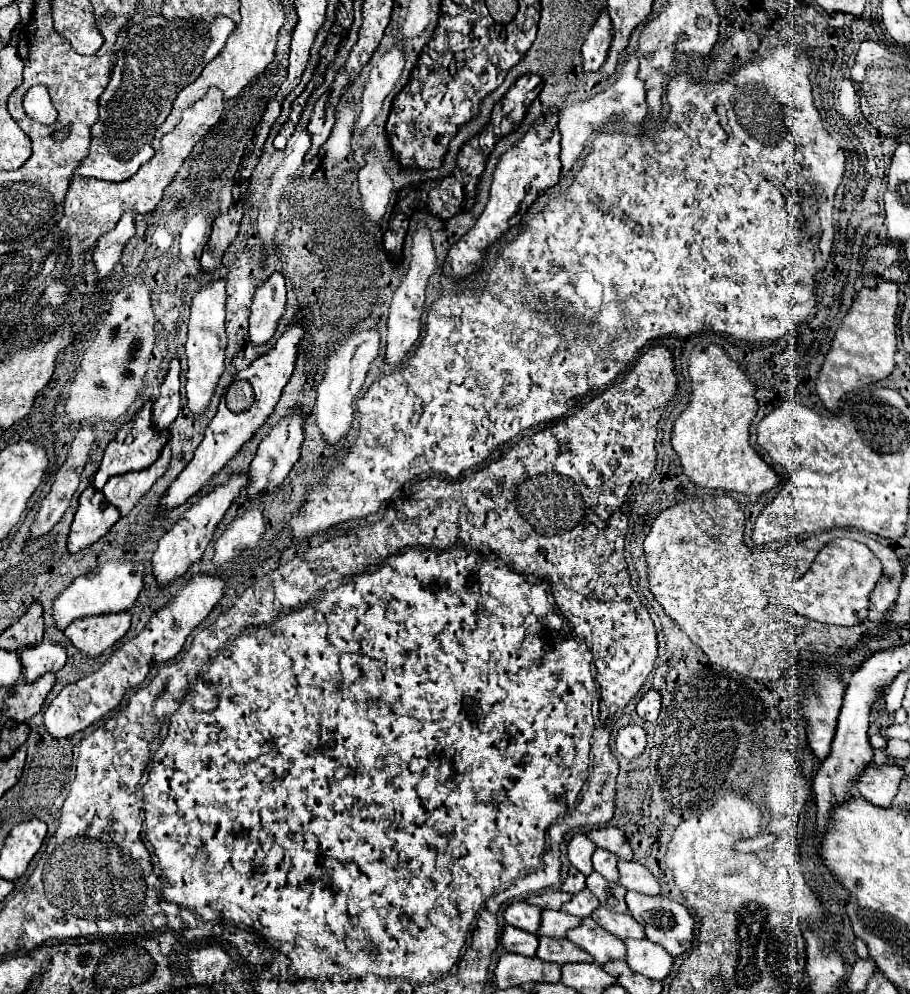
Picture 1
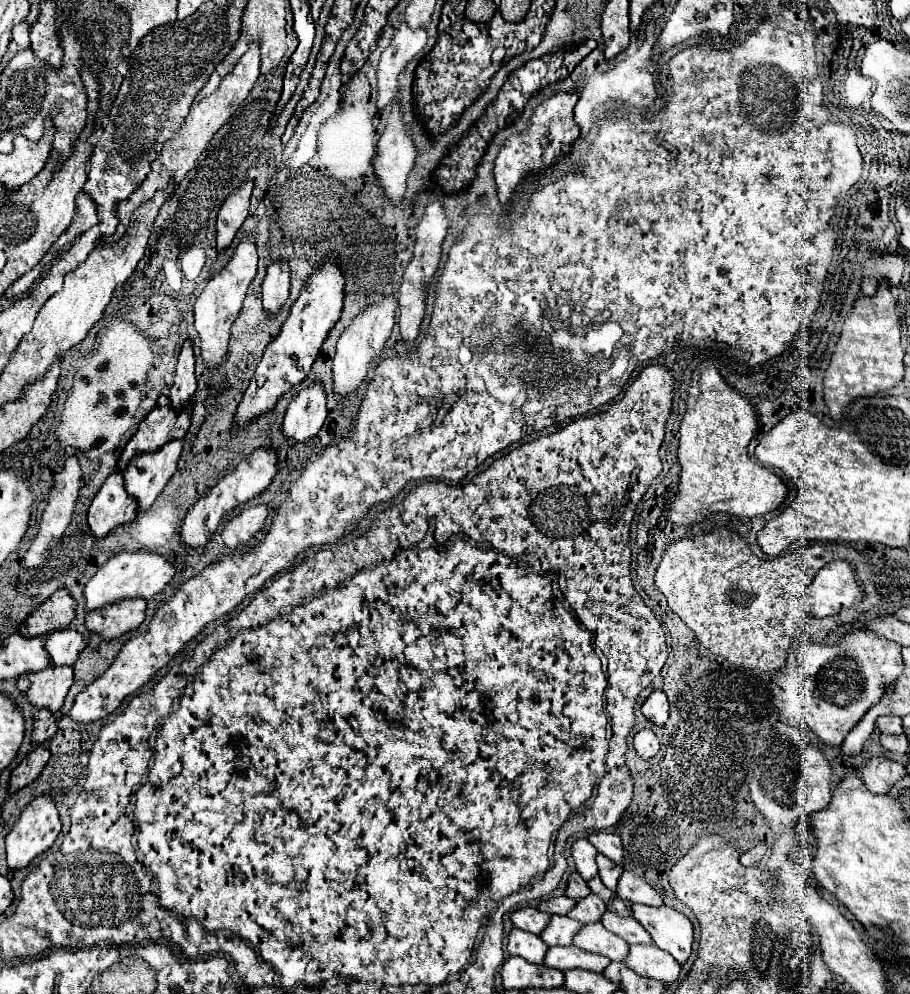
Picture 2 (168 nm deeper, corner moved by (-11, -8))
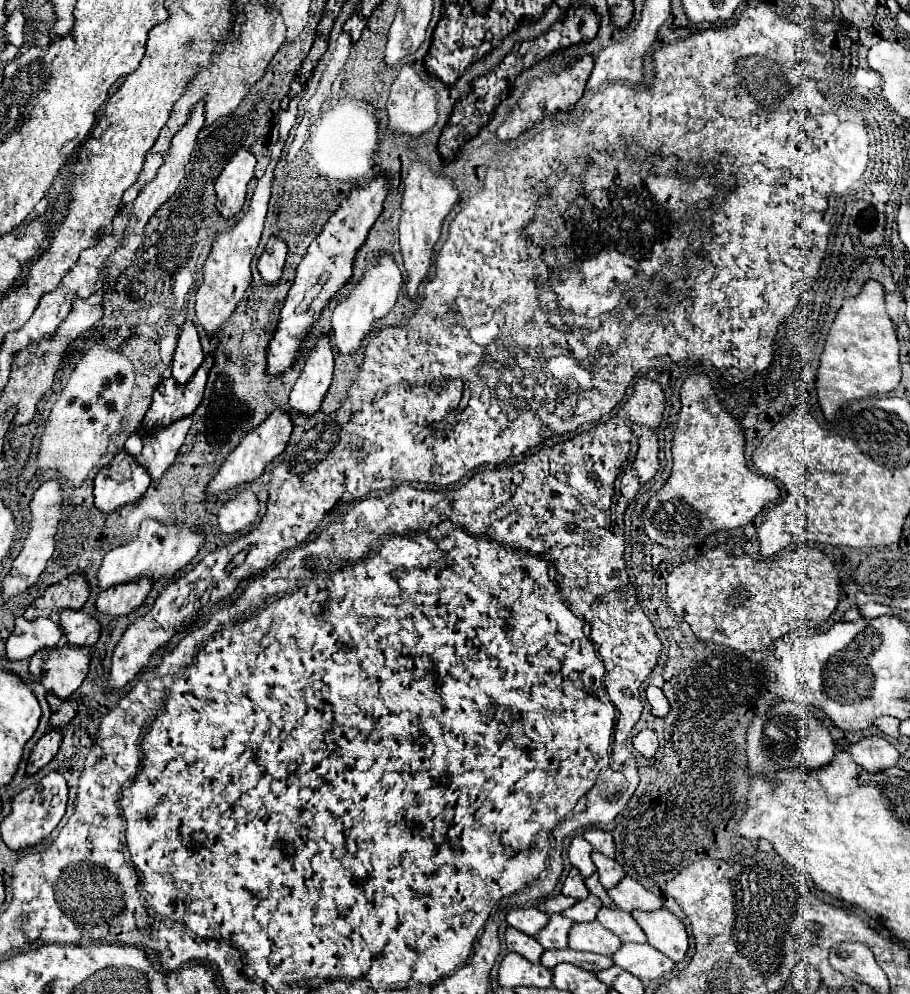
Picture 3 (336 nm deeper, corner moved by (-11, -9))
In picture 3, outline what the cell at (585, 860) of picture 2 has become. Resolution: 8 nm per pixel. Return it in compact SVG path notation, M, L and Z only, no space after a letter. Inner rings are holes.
M575 837L571 841L569 861L571 861L573 867L577 867L581 871L583 877L591 877L597 871L595 863L591 861L591 851L593 851L593 847L583 837Z

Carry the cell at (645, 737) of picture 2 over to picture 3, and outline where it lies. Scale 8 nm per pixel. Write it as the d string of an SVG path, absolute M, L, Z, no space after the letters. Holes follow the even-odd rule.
M643 729L633 737L633 747L643 755L643 757L653 757L657 751L657 733L651 729Z

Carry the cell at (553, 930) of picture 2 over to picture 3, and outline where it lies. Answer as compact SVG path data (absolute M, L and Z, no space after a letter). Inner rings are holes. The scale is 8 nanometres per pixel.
M551 915L549 923L535 935L535 939L545 949L565 949L567 947L567 935L573 927L573 921L563 915Z

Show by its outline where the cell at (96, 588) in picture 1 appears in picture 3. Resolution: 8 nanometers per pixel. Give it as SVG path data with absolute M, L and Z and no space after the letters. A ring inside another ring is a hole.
M145 519L141 523L141 531L139 531L137 539L133 539L127 545L119 545L105 555L103 565L97 573L99 589L105 591L107 587L115 587L119 583L129 583L129 581L141 579L141 577L147 577L153 583L161 577L171 577L197 555L201 545L203 545L203 537L193 527L161 525L155 519Z

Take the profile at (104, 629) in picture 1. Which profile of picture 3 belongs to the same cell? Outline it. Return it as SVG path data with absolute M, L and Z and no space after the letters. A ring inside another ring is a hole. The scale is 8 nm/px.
M137 579L131 583L101 591L95 607L99 613L111 615L111 617L129 615L141 607L141 603L145 601L149 591L151 591L151 581L149 579Z

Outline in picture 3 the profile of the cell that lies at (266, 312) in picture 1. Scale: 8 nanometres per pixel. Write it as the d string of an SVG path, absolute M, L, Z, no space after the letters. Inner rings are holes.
M271 237L265 247L265 253L261 255L261 259L257 263L257 269L259 269L265 283L273 285L273 283L281 281L285 257L287 257L287 245L283 241Z

